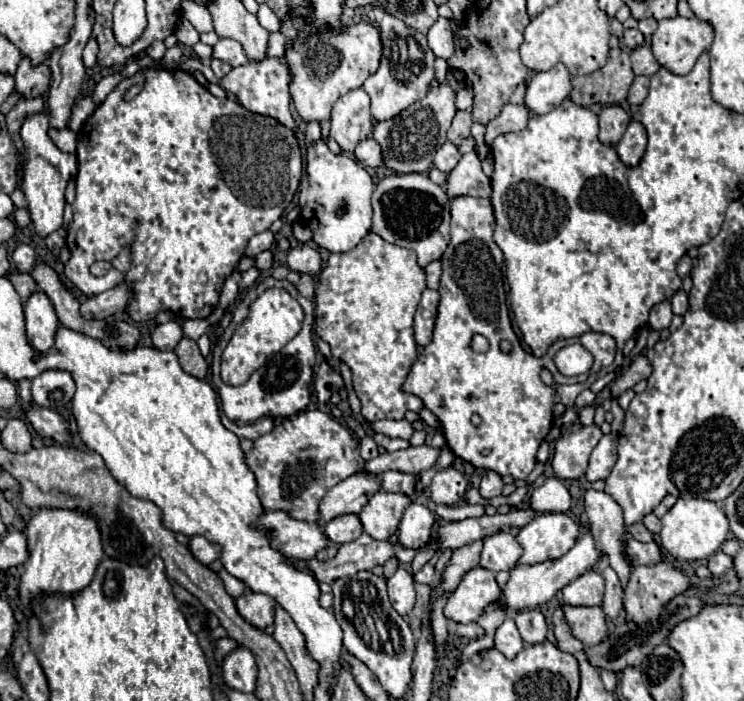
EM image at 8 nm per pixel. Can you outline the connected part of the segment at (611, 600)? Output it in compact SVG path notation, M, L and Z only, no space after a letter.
M604 568L602 572L604 580L606 580L606 592L604 592L604 600L602 600L602 610L606 612L608 622L616 620L620 610L622 610L622 600L624 600L624 590L618 582L618 576L612 568Z

